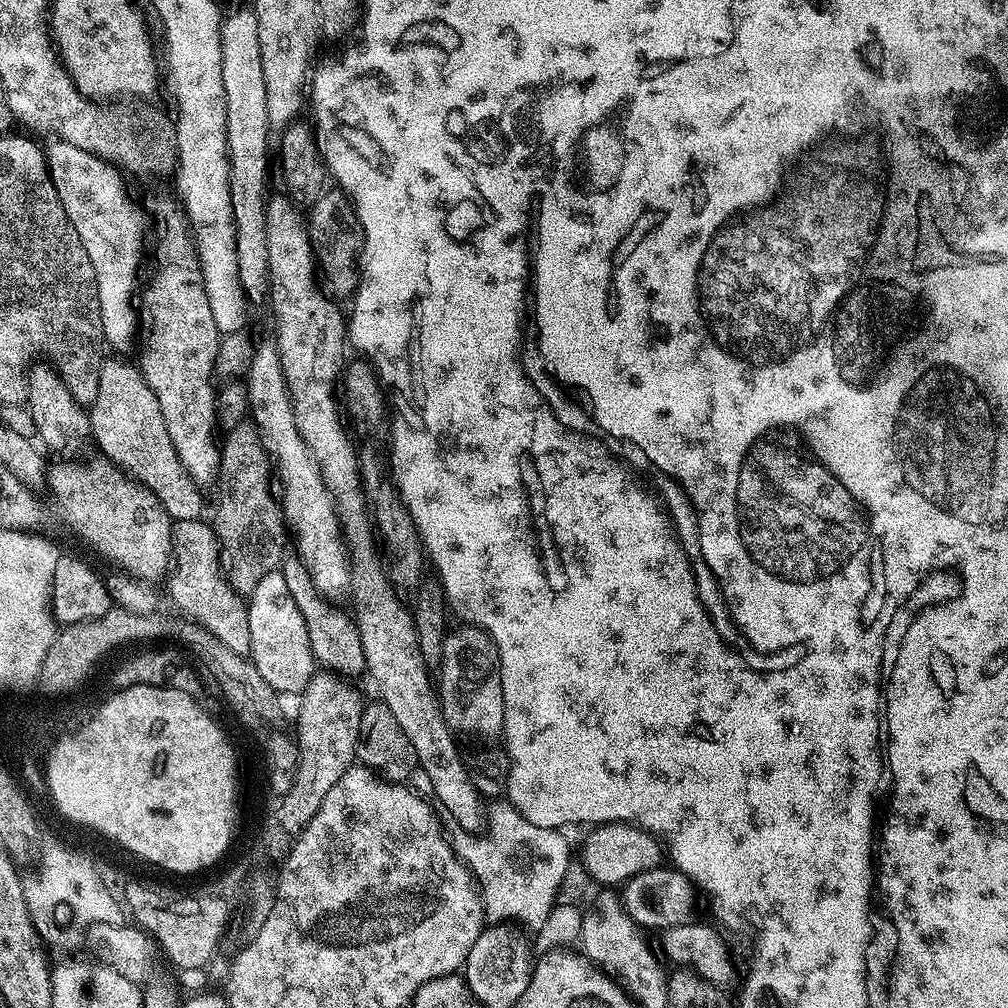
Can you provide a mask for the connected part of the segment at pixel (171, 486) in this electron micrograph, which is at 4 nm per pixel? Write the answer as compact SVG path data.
M135 367L128 368L124 373L112 372L101 375L98 382L98 394L90 405L90 432L104 443L103 455L112 463L120 465L129 476L140 481L158 498L173 521L194 520L201 515L200 496L197 487L184 473L184 467L178 462L174 444L170 442L170 434L166 434L166 422L162 422L162 410L158 410L158 398L150 390Z

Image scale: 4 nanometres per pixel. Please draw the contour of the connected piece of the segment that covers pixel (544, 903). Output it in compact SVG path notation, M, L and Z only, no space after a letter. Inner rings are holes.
M507 802L489 807L486 816L494 816L502 836L486 838L486 846L462 846L466 850L460 857L464 864L471 869L473 877L480 889L480 897L484 904L485 917L492 922L517 922L527 929L537 930L544 924L553 904L557 899L559 890L565 881L570 868L568 864L568 840L565 833L558 828L547 828L546 826L534 826L518 809ZM514 826L514 842L524 844L520 850L510 850L506 844L510 844L510 828Z

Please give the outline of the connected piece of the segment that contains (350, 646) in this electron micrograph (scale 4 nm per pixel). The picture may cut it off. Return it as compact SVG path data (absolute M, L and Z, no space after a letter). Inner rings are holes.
M285 555L280 561L279 572L282 578L286 578L286 590L290 590L290 598L294 598L294 603L298 605L298 610L302 613L302 622L306 622L306 634L310 634L310 650L316 655L319 665L325 669L333 670L346 678L356 678L359 672L365 671L364 655L362 654L361 638L356 629L356 621L347 611L343 612L336 604L331 604L329 597L320 592L318 586L314 584L310 574L299 555Z

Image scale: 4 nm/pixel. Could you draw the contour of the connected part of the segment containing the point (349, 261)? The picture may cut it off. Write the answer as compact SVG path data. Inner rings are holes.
M339 186L329 187L323 191L319 198L310 205L306 216L308 237L312 239L312 252L316 256L316 266L322 287L333 298L351 297L355 293L356 285L360 282L360 252L364 249L364 231L359 220L356 219L356 205L351 197Z

